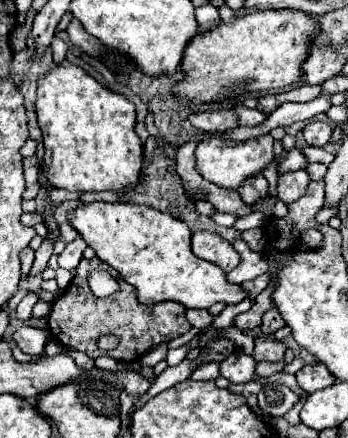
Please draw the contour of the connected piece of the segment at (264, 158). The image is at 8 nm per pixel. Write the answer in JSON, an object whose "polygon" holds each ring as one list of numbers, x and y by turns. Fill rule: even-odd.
{"polygon":[[271,134,267,136,259,136,259,138,253,138,253,140,245,140,245,142,239,142,239,144,233,144,233,146,225,146,221,148,219,144,213,144,213,138,207,136,203,138,197,148,195,148,195,168,197,172,217,184,217,186,223,186,223,188,239,188,249,176,257,174,257,172,263,172,271,162,273,162,273,138]]}

